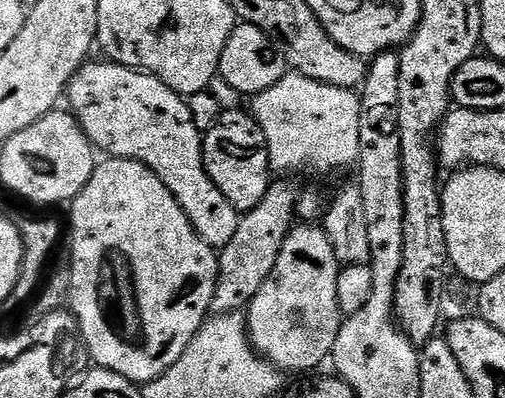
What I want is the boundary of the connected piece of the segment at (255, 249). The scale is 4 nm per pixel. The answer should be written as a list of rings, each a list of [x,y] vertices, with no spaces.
[[[271,180],[270,190],[266,192],[264,199],[260,199],[260,203],[252,207],[252,211],[241,214],[236,235],[232,235],[229,243],[218,253],[218,282],[210,304],[215,314],[242,313],[256,291],[264,287],[268,275],[272,275],[280,247],[284,247],[284,239],[290,234],[296,221],[300,189],[290,181],[293,180]]]

